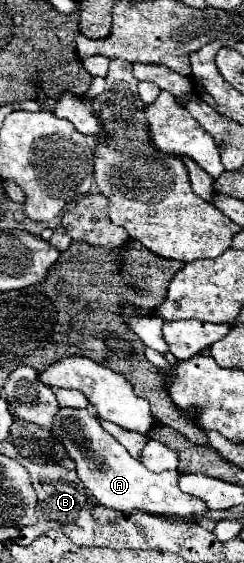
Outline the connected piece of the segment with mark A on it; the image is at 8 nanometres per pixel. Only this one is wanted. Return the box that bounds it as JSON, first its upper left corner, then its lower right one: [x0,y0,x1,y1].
[52,408,208,516]

